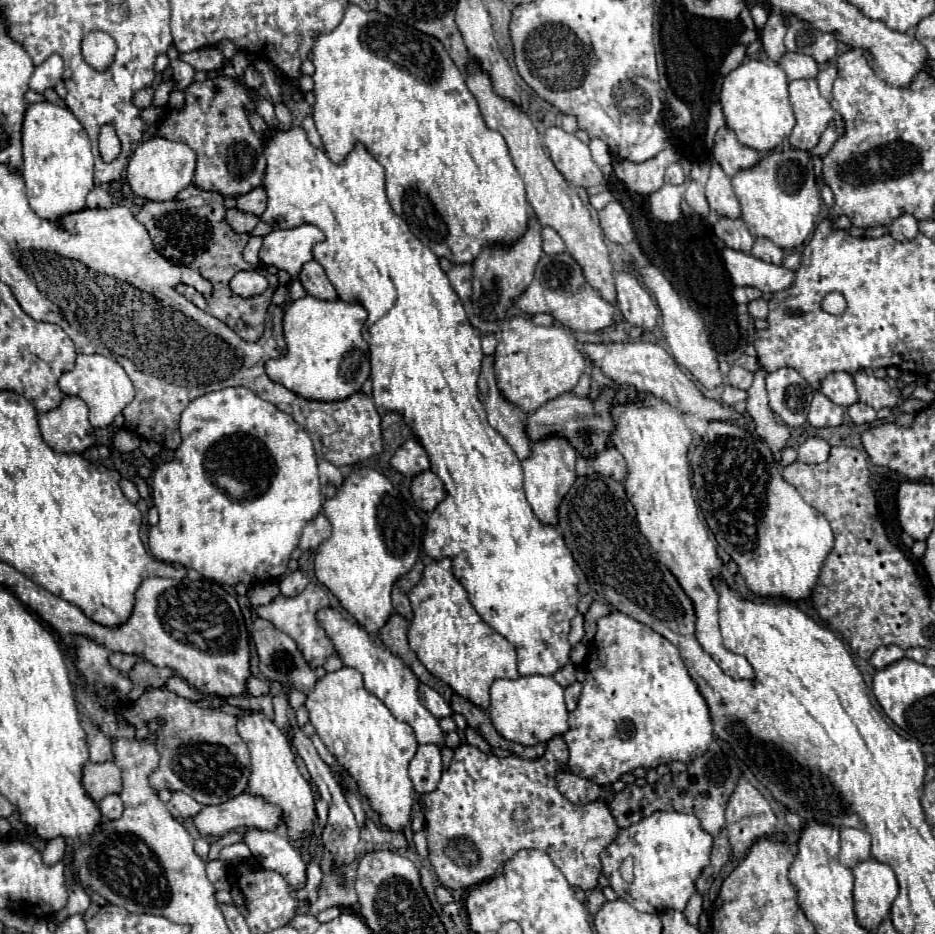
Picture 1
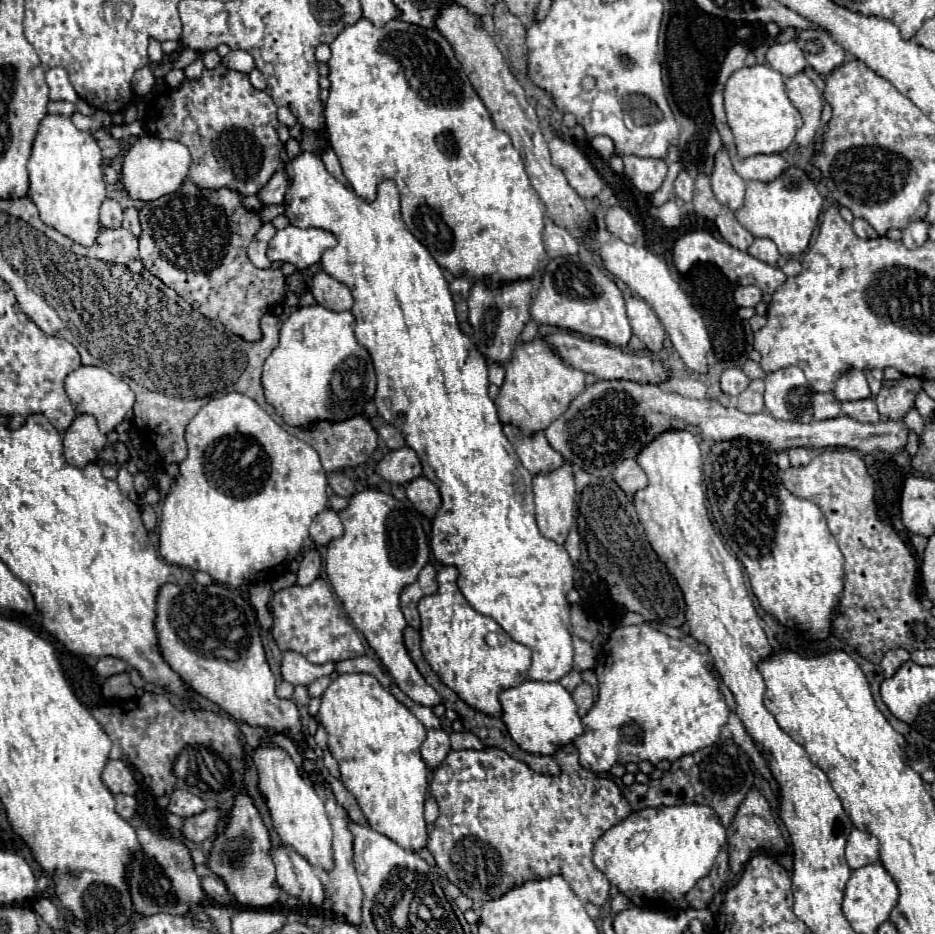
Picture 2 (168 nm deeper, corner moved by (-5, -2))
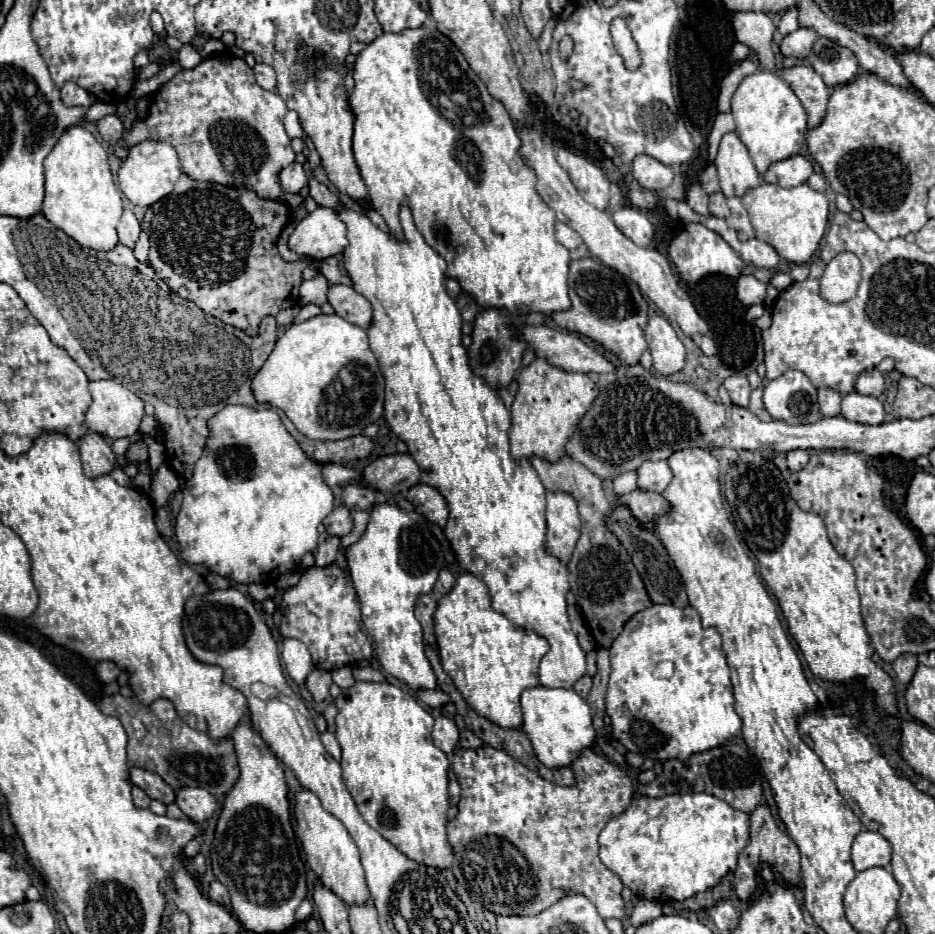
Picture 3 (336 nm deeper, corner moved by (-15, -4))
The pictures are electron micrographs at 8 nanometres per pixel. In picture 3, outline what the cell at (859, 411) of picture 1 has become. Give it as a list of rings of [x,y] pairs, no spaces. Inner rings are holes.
[[[850,392],[842,398],[842,416],[860,424],[882,424],[886,412],[878,398]]]

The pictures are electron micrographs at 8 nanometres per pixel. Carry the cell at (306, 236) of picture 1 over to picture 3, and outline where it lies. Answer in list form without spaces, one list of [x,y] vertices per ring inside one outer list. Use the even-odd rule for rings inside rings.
[[[318,206],[314,212],[306,214],[288,238],[288,248],[292,252],[316,260],[338,256],[346,246],[346,224],[332,208],[324,206]]]

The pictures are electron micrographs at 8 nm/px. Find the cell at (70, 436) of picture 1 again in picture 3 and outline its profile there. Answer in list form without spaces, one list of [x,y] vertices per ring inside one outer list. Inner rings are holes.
[[[88,432],[82,442],[80,442],[80,456],[82,456],[82,466],[84,474],[88,478],[96,478],[102,474],[112,472],[116,456],[110,448],[110,444],[104,440],[102,434],[98,432]]]

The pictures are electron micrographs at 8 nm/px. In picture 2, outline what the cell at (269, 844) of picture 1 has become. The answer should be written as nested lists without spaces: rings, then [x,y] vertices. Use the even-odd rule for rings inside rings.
[[[290,846],[274,848],[272,856],[278,872],[278,884],[282,886],[282,890],[288,896],[298,898],[306,906],[322,908],[326,896],[314,868]]]

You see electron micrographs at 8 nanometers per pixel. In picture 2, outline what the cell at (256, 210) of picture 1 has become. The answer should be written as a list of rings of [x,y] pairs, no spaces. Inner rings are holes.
[[[278,170],[270,182],[260,190],[260,198],[264,202],[264,206],[270,206],[270,204],[282,204],[284,202],[284,196],[288,192],[288,174],[286,170]]]

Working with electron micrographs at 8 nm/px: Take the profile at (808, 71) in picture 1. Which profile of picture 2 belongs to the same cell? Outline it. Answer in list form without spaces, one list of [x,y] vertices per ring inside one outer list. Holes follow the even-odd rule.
[[[790,40],[790,42],[784,42],[784,44],[778,44],[774,42],[768,52],[766,52],[766,60],[770,62],[770,66],[774,70],[778,70],[784,78],[788,76],[794,76],[798,72],[802,72],[808,64],[806,64],[806,58],[802,54],[802,50],[798,48],[796,40]]]

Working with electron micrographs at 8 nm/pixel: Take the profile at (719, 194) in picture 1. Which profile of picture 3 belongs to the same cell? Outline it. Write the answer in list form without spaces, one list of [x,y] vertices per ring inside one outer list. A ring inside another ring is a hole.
[[[726,134],[720,142],[720,150],[716,156],[716,168],[720,176],[720,188],[726,198],[738,196],[742,198],[750,188],[762,184],[746,146],[740,142],[736,134]]]

